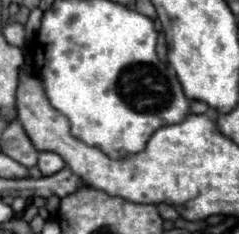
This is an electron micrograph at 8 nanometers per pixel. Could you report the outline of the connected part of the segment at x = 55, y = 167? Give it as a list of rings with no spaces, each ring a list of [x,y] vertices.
[[[41,152],[41,154],[39,154],[37,168],[41,170],[43,176],[53,176],[53,174],[57,174],[63,166],[65,166],[65,162],[63,162],[63,158],[61,158],[59,154],[53,154],[53,152]]]

